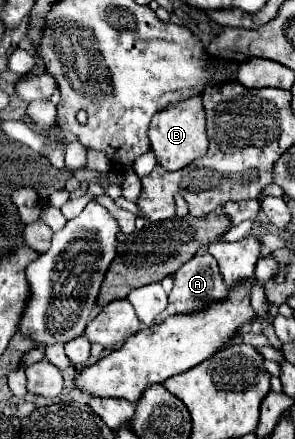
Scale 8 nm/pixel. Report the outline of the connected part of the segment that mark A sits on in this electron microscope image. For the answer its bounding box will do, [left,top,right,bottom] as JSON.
[156,253,228,323]

